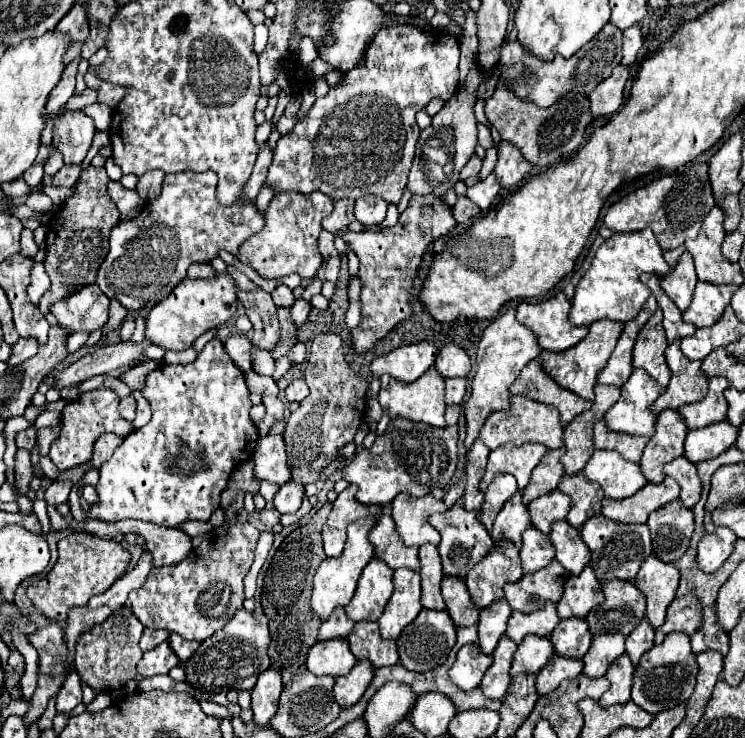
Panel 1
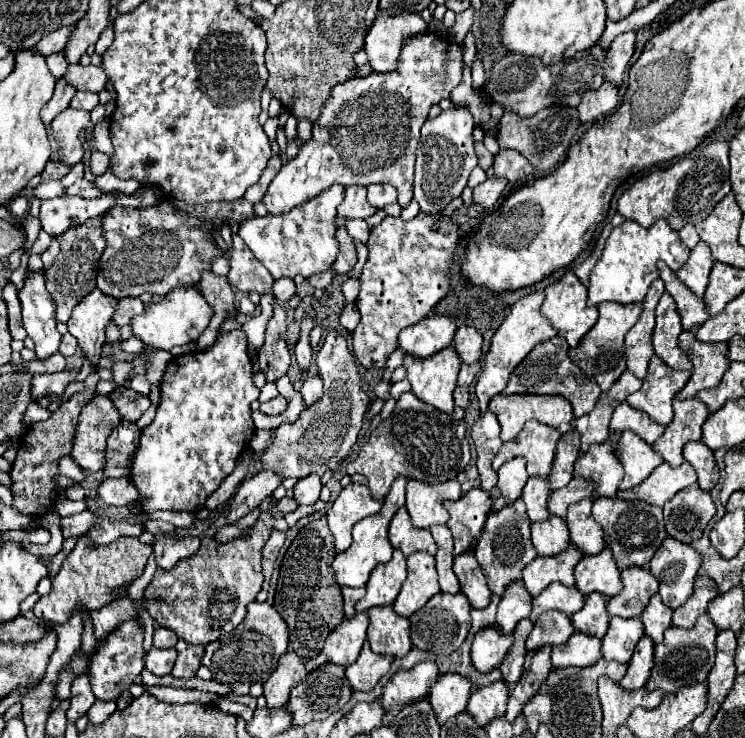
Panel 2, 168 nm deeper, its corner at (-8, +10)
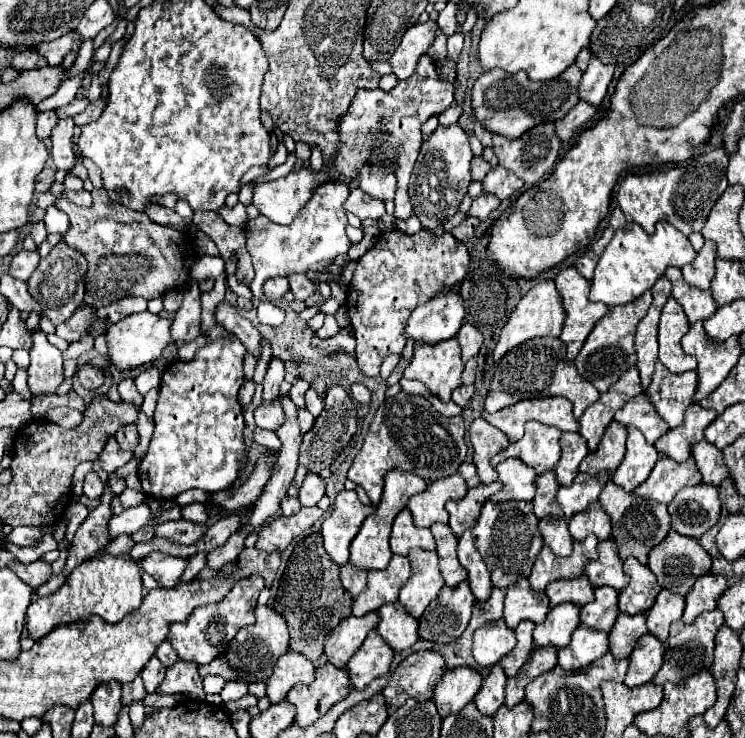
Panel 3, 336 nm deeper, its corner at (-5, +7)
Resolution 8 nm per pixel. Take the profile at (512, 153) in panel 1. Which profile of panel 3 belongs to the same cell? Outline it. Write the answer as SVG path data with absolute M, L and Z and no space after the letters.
M493 167L487 177L483 179L483 191L497 195L501 201L509 199L517 189L521 189L523 183L521 179L517 179L517 175L513 175L511 171L505 171L503 167Z

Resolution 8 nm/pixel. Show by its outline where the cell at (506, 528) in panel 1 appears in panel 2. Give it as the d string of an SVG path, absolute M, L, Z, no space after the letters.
M530 478L526 482L524 492L522 492L522 500L526 504L526 512L532 522L542 522L542 520L550 518L550 512L546 506L550 492L552 490L548 486L548 478Z

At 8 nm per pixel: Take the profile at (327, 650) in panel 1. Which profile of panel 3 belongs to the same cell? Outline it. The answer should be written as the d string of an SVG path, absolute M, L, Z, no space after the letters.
M367 613L363 617L349 617L341 621L327 637L325 637L325 657L335 667L345 667L347 661L355 655L355 651L365 641L367 633L377 627L377 613Z

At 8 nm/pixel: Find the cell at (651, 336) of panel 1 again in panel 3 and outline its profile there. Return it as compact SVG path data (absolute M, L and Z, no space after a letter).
M669 297L659 319L659 361L671 373L685 373L697 367L693 357L687 357L681 349L681 337L689 331L687 317L681 305Z

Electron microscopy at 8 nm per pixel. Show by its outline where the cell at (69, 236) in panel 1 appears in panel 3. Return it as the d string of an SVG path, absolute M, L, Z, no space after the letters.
M65 241L57 243L53 251L45 259L39 261L27 285L33 299L41 303L41 317L47 317L53 325L61 325L73 315L73 311L83 303L85 271L87 271L85 257L79 255L79 251L73 251L73 247L69 247Z

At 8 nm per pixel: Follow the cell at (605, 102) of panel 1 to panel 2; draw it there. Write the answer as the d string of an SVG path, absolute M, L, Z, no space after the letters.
M604 82L598 90L590 90L582 96L582 102L578 106L580 122L594 122L602 114L614 112L618 104L618 88Z

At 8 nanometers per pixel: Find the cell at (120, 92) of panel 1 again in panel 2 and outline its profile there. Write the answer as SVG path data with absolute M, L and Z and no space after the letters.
M70 64L68 70L64 72L62 80L66 84L74 86L76 90L86 90L86 92L100 92L106 86L106 72L100 66L82 66L82 64Z

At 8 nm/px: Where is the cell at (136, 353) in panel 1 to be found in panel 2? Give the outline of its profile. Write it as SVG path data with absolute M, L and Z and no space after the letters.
M64 370L64 372L56 372L56 374L36 374L30 380L32 386L32 400L44 398L44 396L60 396L64 392L64 388L76 378L76 370Z

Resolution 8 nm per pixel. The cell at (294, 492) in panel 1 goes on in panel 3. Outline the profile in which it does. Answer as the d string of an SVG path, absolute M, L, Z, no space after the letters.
M307 473L301 489L299 489L299 501L305 507L313 507L317 505L317 501L325 495L325 481L319 475Z

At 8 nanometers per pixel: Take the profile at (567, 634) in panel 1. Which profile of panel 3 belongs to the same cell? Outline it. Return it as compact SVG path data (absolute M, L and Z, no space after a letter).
M597 587L595 599L581 607L581 623L605 633L611 631L617 615L617 591L613 587Z

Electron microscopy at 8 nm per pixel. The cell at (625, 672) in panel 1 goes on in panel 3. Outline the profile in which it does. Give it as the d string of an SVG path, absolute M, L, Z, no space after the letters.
M645 633L637 641L637 645L629 657L631 663L629 663L629 671L627 671L623 683L631 689L637 685L649 683L661 667L663 653L665 653L665 643L661 643L655 635Z

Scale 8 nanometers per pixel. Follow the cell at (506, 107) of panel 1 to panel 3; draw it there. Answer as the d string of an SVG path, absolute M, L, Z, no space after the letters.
M541 123L533 129L529 129L519 139L505 139L503 135L493 135L493 151L499 157L499 165L515 173L519 179L523 179L529 185L535 185L541 181L547 173L551 173L553 165L559 159L561 151L561 139L557 139L555 125L553 123Z

